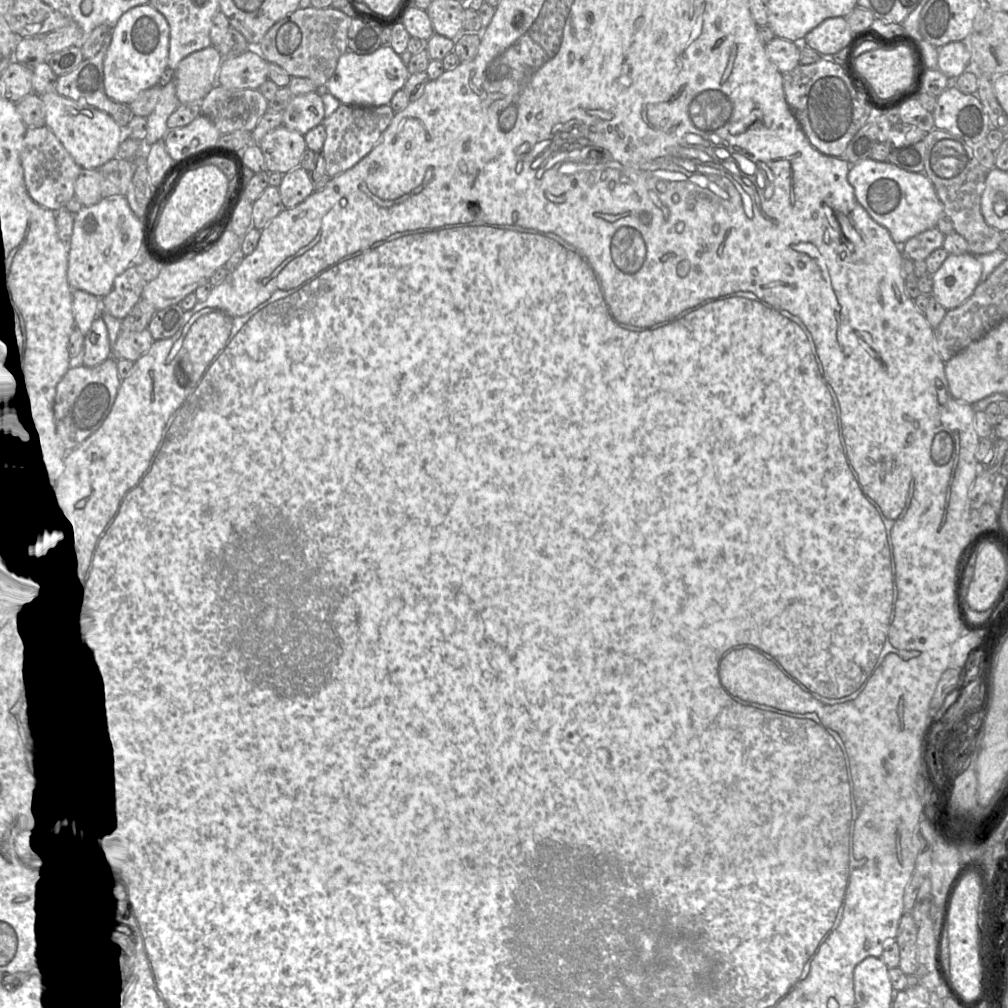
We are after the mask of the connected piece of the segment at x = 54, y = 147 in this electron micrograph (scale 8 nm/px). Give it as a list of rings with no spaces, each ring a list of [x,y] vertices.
[[[48,127],[27,129],[22,144],[21,163],[27,192],[40,206],[58,211],[75,196],[74,185],[81,167]]]

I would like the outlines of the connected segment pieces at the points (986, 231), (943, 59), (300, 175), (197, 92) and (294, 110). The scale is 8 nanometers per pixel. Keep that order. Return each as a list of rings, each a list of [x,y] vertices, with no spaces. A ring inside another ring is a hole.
[[[934,128],[925,136],[926,158],[924,173],[933,183],[944,206],[944,215],[952,221],[955,232],[969,245],[969,253],[982,255],[999,248],[1002,232],[991,227],[981,212],[981,196],[988,171],[975,156],[975,146],[962,138]]]
[[[953,41],[937,48],[938,69],[950,80],[973,68],[972,55],[963,41]]]
[[[300,166],[284,174],[278,189],[285,208],[297,206],[315,191],[310,173]]]
[[[210,46],[180,61],[174,71],[176,96],[180,104],[201,102],[218,84],[223,59],[218,49]]]
[[[320,91],[294,96],[282,115],[284,127],[305,135],[325,119]]]

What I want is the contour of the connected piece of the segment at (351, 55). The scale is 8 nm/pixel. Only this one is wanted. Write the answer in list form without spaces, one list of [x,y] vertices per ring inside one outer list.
[[[382,45],[370,54],[346,51],[323,90],[335,96],[341,104],[378,107],[390,103],[394,94],[404,87],[409,75],[407,65],[390,45]]]

